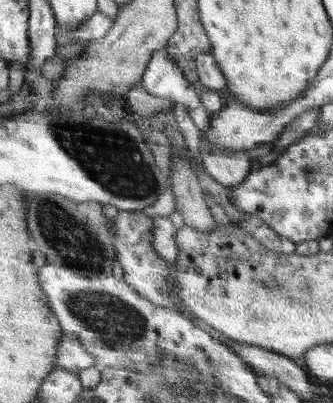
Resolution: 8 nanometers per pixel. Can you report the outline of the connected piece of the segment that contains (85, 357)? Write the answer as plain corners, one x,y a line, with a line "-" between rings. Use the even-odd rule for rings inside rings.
66,334
61,337
60,349
56,357
56,367
68,370
73,374
96,367
94,357
82,347
82,343
74,334

